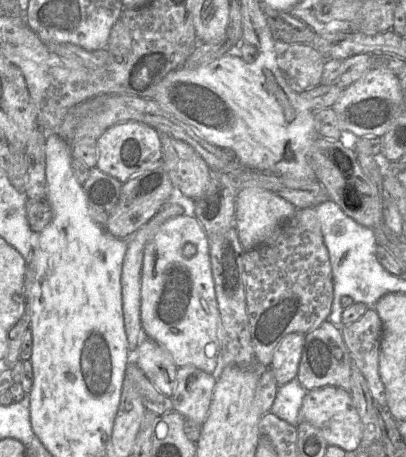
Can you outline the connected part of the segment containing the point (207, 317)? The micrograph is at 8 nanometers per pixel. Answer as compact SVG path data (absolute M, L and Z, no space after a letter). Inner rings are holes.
M182 214L168 219L159 226L153 237L147 242L144 247L143 263L142 263L142 276L141 276L141 324L144 334L161 344L172 356L177 367L192 365L200 370L203 370L209 374L217 375L220 370L220 354L221 343L219 341L219 322L220 313L218 309L218 303L215 294L214 279L211 270L211 261L209 254L210 243L206 232L204 231L200 222L195 216L187 216ZM186 243L193 243L196 245L197 252L194 256L187 258L183 255L183 246Z

